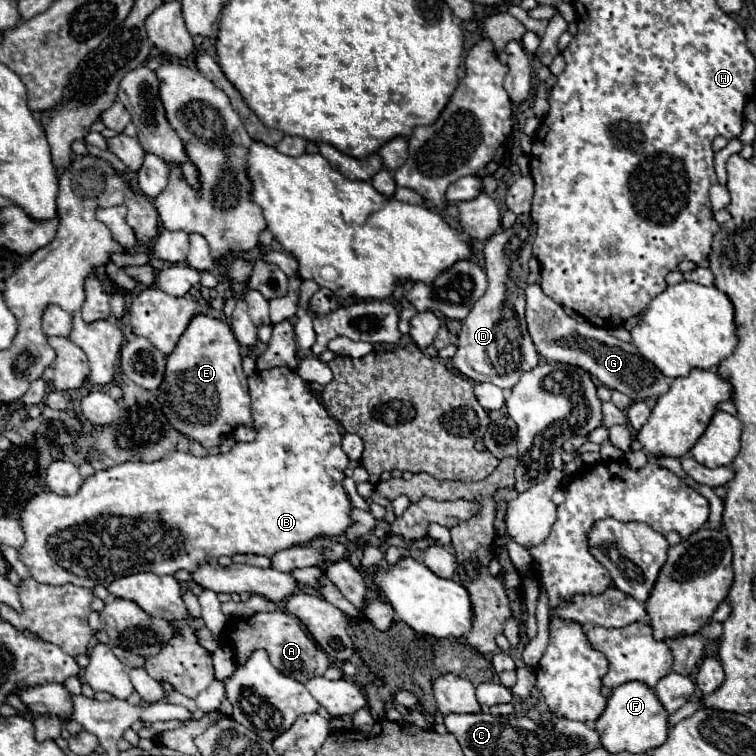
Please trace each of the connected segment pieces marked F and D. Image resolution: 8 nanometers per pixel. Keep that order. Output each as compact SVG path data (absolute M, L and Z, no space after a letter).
M629 681L613 689L603 715L595 721L595 729L599 731L601 743L609 753L619 753L619 751L645 753L649 749L661 747L667 741L669 713L659 703L651 687L639 681Z
M519 215L513 227L491 235L491 239L485 243L485 271L489 277L489 287L463 321L457 353L453 357L453 367L477 383L489 381L501 389L511 389L523 371L537 367L537 353L533 353L533 341L527 333L523 297L527 287L525 279L529 275L527 261L533 257L531 245L535 239L535 229L537 227L531 215Z

